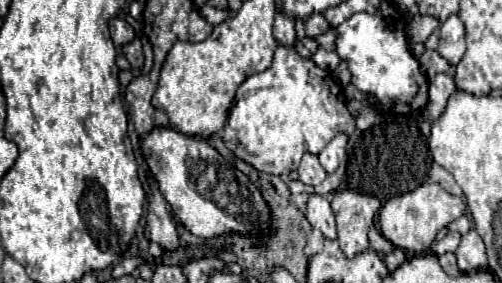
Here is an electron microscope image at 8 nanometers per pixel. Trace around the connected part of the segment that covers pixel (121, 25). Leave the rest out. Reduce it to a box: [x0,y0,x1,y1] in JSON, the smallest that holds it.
[109,18,135,46]

